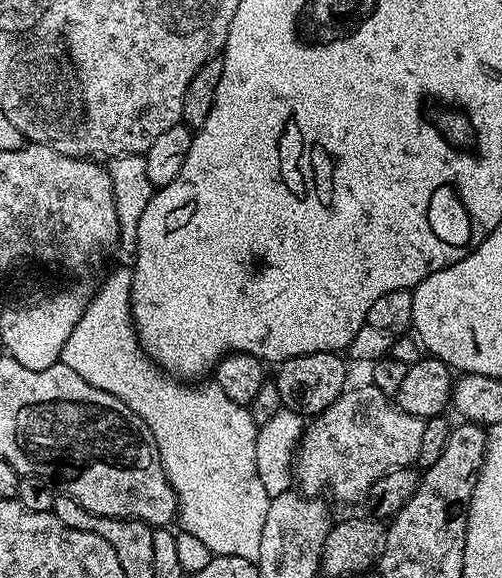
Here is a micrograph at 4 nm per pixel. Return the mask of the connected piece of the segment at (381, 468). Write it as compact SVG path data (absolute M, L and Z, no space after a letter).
M363 382L359 388L347 387L341 392L323 412L318 413L305 425L302 442L294 457L293 479L296 481L297 491L304 496L321 497L322 492L331 492L338 500L350 504L361 496L370 496L378 481L397 468L413 465L418 459L420 437L424 435L426 420L420 416L413 416L398 407L391 397L385 396L376 385Z

